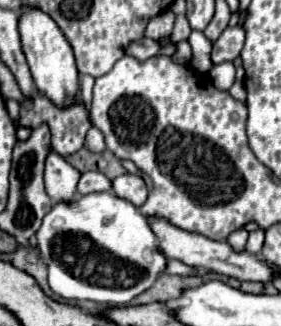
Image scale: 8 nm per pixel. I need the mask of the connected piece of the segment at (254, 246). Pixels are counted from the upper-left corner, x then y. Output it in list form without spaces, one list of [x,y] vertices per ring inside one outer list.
[[[255,230],[249,234],[249,240],[247,240],[247,252],[253,252],[253,254],[259,254],[261,252],[261,246],[263,246],[263,230]]]

